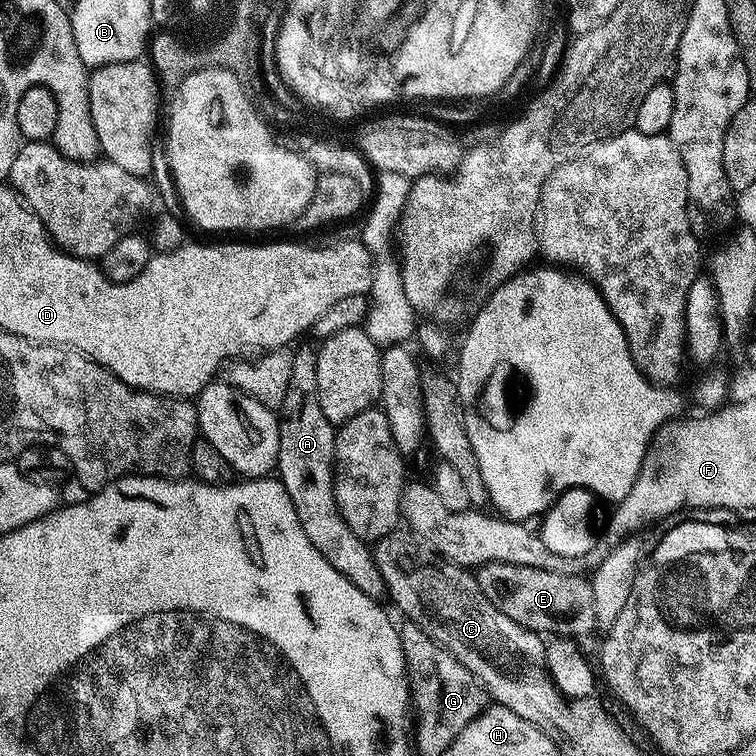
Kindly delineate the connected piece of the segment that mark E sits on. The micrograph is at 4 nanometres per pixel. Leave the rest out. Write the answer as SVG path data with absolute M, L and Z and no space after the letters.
M490 562L483 564L477 569L476 577L480 589L486 598L510 620L520 624L526 629L530 629L534 634L540 632L548 633L548 636L571 636L581 638L591 631L594 632L596 627L596 618L593 604L593 592L590 582L583 576L566 576L561 573L552 573L544 569L514 565L512 563Z

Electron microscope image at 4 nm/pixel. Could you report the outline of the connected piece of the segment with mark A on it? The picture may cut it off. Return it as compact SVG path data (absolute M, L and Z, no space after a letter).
M294 378L286 392L284 405L278 410L280 422L280 449L276 459L275 471L278 479L286 486L290 500L294 502L294 510L298 510L298 522L302 522L302 530L306 530L306 538L314 542L314 550L338 570L362 594L374 601L385 595L382 574L376 565L373 549L363 540L359 540L346 526L340 517L334 494L334 457L336 455L337 429L322 414L322 406L315 395L308 394L303 400L300 397L300 380Z

